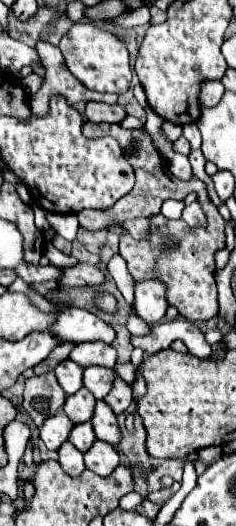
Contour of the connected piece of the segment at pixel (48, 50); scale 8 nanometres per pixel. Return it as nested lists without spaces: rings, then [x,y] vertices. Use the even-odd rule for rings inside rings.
[[[39,39],[35,43],[35,49],[43,61],[43,67],[47,71],[41,89],[31,97],[31,109],[35,115],[47,115],[45,111],[49,111],[49,103],[51,97],[59,95],[63,97],[69,105],[75,105],[77,101],[101,101],[107,105],[115,105],[117,103],[117,95],[109,95],[109,93],[95,93],[87,87],[83,87],[67,69],[65,59],[59,51],[59,47],[51,45],[49,41]]]

